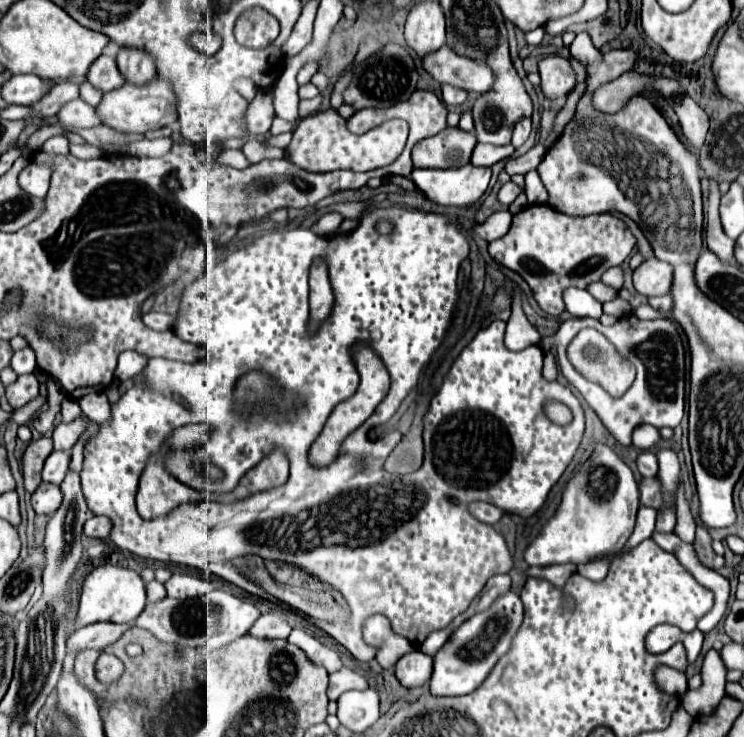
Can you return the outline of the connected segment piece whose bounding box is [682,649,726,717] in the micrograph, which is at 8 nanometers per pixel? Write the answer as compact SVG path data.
M715 649L705 655L700 675L702 675L702 685L694 691L686 691L682 697L682 707L692 717L710 715L726 695L724 693L726 667Z

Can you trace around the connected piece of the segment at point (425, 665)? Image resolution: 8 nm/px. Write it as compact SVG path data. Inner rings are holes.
M410 651L396 663L396 677L404 687L420 687L432 675L432 657L422 651Z

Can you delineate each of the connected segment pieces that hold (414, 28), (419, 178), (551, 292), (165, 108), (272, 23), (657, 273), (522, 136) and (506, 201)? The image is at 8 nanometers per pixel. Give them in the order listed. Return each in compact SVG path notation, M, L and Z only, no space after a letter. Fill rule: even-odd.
M438 1L416 3L406 19L404 39L408 47L418 57L424 57L426 53L434 53L434 49L442 47L444 37L446 37L446 23L440 3Z
M468 163L458 169L414 169L410 177L438 205L472 207L488 189L490 169Z
M528 205L512 217L508 233L500 239L500 263L522 275L544 313L558 317L564 311L564 289L584 289L588 283L600 281L606 269L622 265L630 257L634 245L634 235L614 215L572 217L550 205Z
M154 77L148 85L136 87L136 85L122 85L120 89L104 93L102 101L98 103L98 117L102 117L102 125L112 127L118 133L146 133L150 129L162 129L176 123L176 97L170 89L170 85L158 77Z
M248 9L237 19L234 35L246 47L266 47L278 37L278 21L264 9Z
M656 257L644 261L634 269L634 289L644 297L660 297L670 293L672 267Z
M522 119L522 121L518 121L518 125L514 127L514 137L512 137L512 145L518 149L526 139L528 139L528 135L530 135L530 119Z
M512 181L504 183L504 185L500 187L500 191L498 191L498 203L500 203L500 205L510 205L510 203L518 197L520 191L522 191L522 189L520 189L516 183L512 183Z

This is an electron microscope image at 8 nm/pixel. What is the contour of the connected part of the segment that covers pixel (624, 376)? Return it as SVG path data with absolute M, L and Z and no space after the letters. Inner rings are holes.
M598 331L596 337L574 337L568 349L568 359L574 369L584 373L586 379L602 383L602 387L610 391L610 395L622 395L634 383L634 365L618 357L614 345L610 345L610 341ZM588 343L596 343L596 347L600 349L598 361L588 361L584 357L584 347Z

